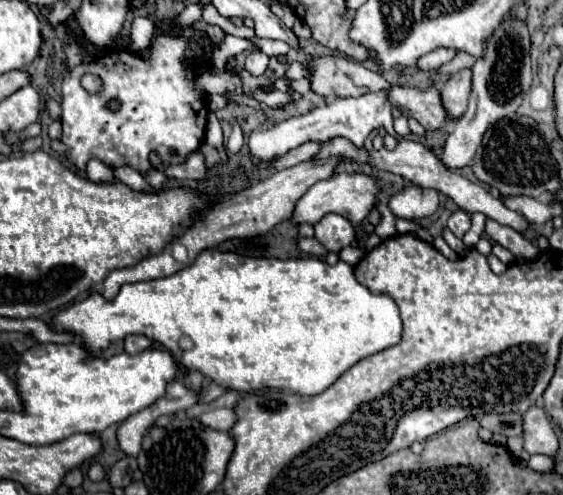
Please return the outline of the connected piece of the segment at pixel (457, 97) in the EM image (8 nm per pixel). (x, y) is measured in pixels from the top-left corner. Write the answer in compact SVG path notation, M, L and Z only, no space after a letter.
M469 69L457 71L455 75L451 75L451 79L447 79L447 83L443 83L441 99L443 99L443 107L447 107L449 121L457 121L465 113L469 93L471 93L471 71Z

